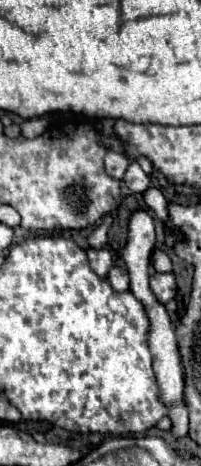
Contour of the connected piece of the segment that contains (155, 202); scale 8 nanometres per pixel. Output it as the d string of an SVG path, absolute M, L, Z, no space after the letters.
M150 186L150 188L144 192L144 202L148 204L148 208L156 214L156 218L158 218L160 222L166 222L166 218L168 218L168 210L166 210L168 202L166 202L166 198L162 196L162 192L160 192L156 186Z

